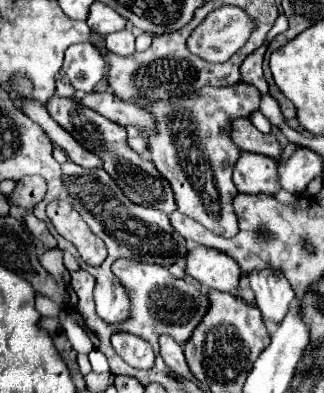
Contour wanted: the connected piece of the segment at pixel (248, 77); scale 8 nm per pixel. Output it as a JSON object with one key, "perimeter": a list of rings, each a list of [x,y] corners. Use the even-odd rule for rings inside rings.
{"perimeter":[[[260,46],[256,52],[252,52],[244,64],[242,64],[242,82],[254,84],[262,94],[268,94],[268,84],[262,74],[262,58],[264,58],[266,46]]]}

